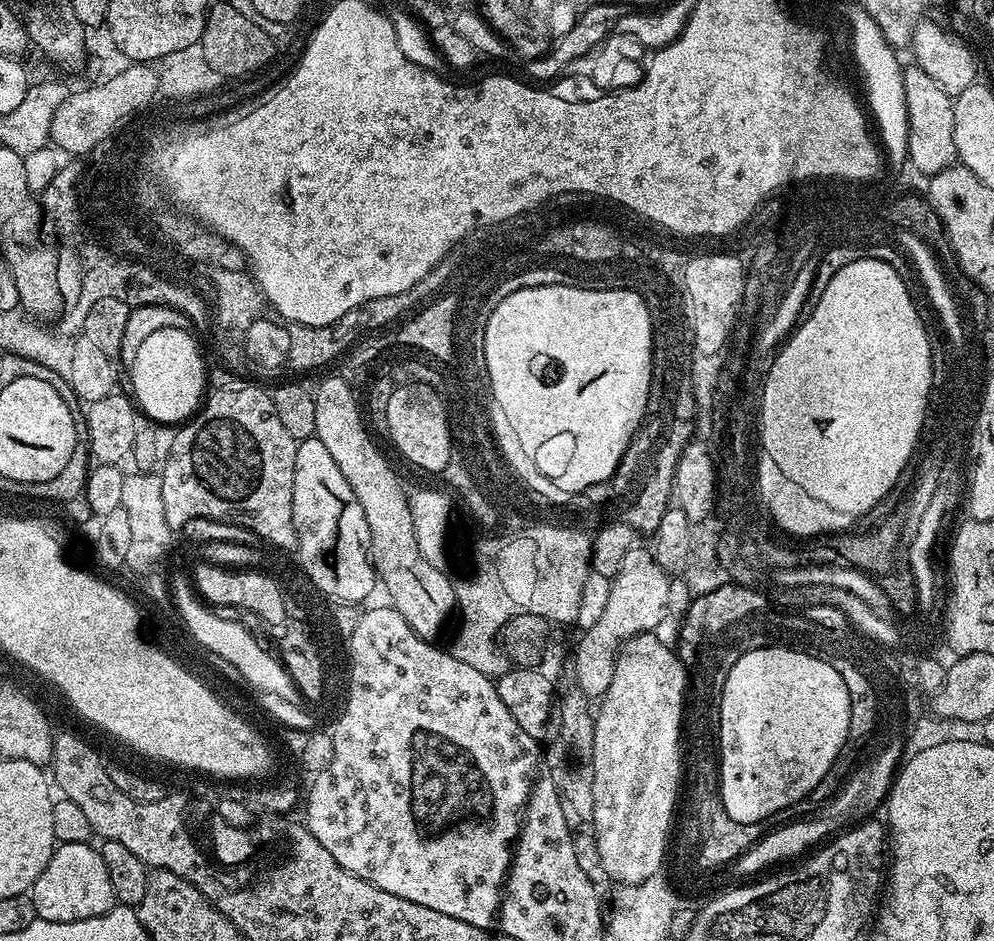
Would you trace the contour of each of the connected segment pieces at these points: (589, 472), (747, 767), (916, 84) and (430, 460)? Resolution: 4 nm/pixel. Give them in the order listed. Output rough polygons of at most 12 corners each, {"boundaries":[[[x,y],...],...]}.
{"boundaries":[[[518,290],[485,328],[519,451],[616,473],[648,388],[648,304]],[[779,646],[726,682],[718,799],[753,824],[847,740],[842,675]],[[909,75],[907,159],[931,178],[958,160],[954,100]],[[422,383],[393,387],[387,435],[429,473],[448,458],[440,402]]]}

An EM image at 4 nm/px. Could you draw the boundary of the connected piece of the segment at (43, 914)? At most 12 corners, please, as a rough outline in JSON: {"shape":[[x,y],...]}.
{"shape":[[91,843],[63,844],[30,895],[39,919],[78,922],[116,904]]}

